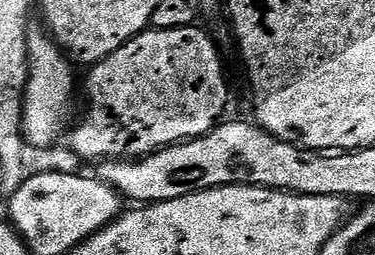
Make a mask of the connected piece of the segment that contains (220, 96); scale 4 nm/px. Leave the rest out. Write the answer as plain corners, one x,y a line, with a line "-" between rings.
194,24
175,28
174,30
155,30
146,28
141,33
135,35
127,44
123,44
111,56
107,56
102,62
96,63
88,71
89,79
84,79
83,94
89,97
89,115
85,118
85,123
81,127
78,125
72,131
73,150
81,158
93,158
92,160
104,160
106,158
144,158
147,154
154,154
156,150
161,150
165,146
173,146
176,142
190,142
193,138
203,136
211,132
222,121
221,113
225,110
225,101
229,98
229,90
225,87
225,70
221,67
221,54
217,51
217,46
200,30
200,25

